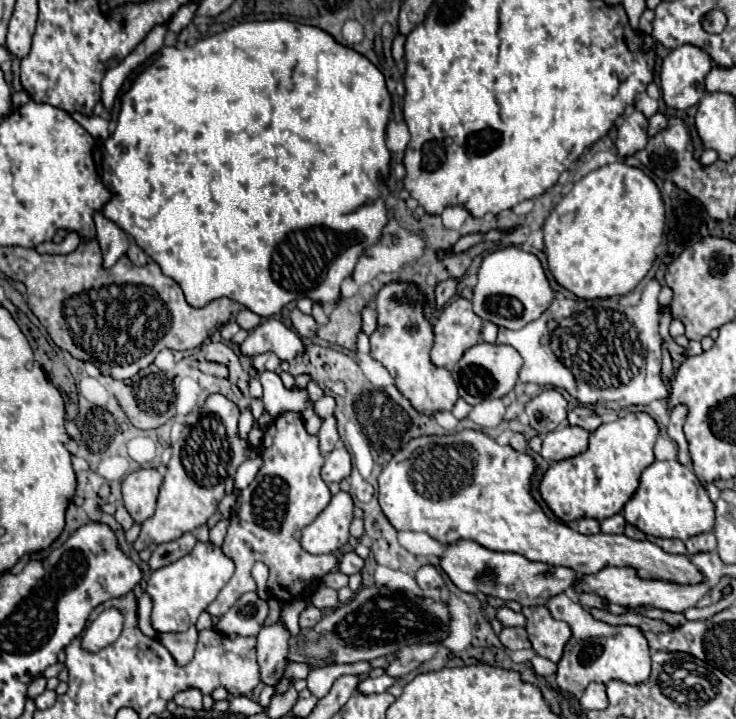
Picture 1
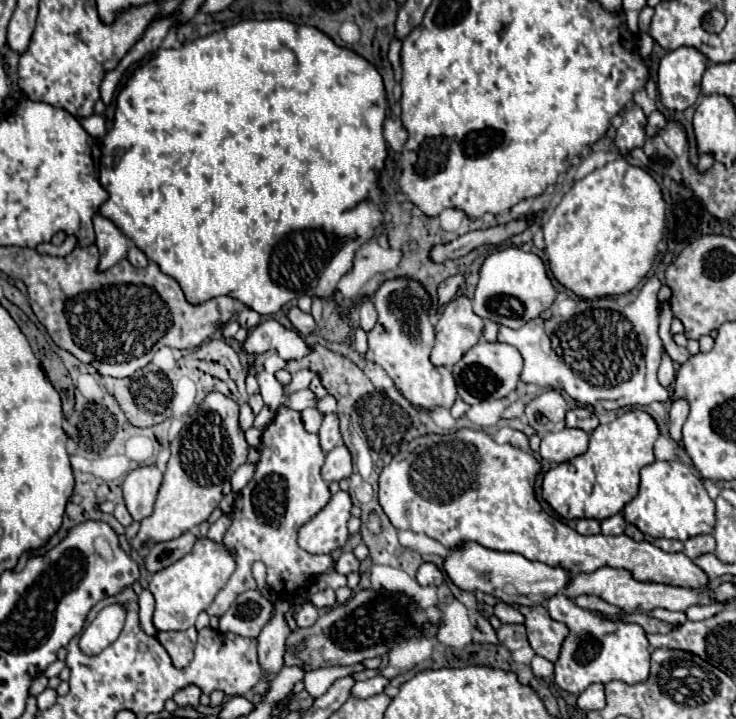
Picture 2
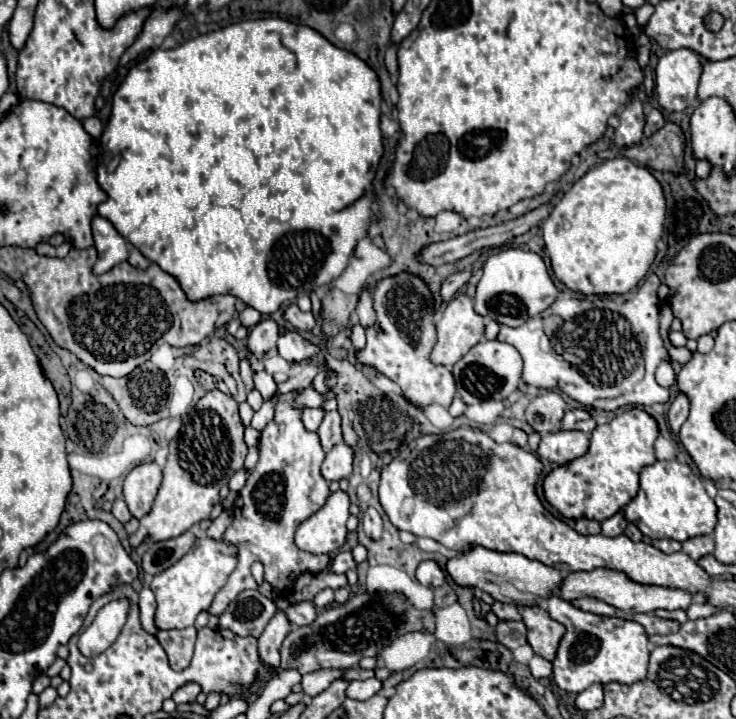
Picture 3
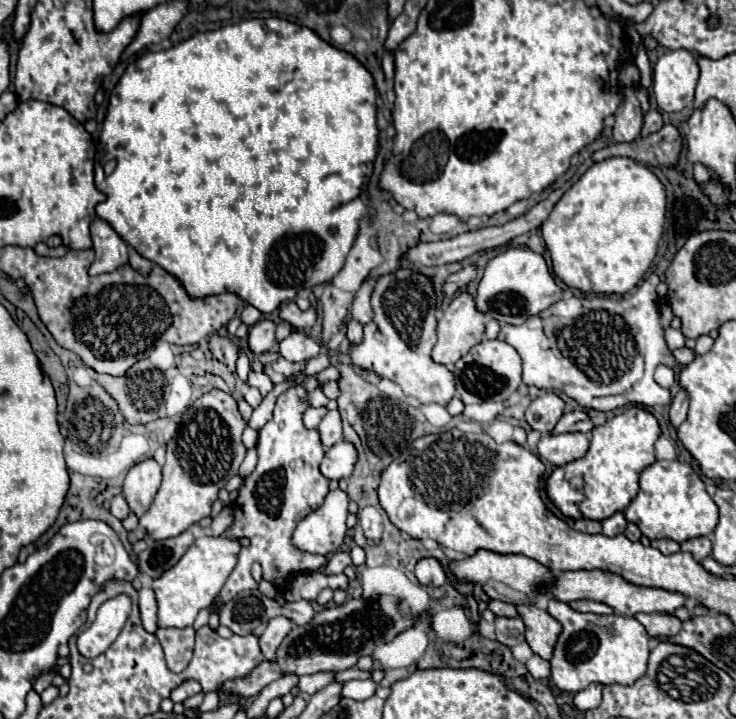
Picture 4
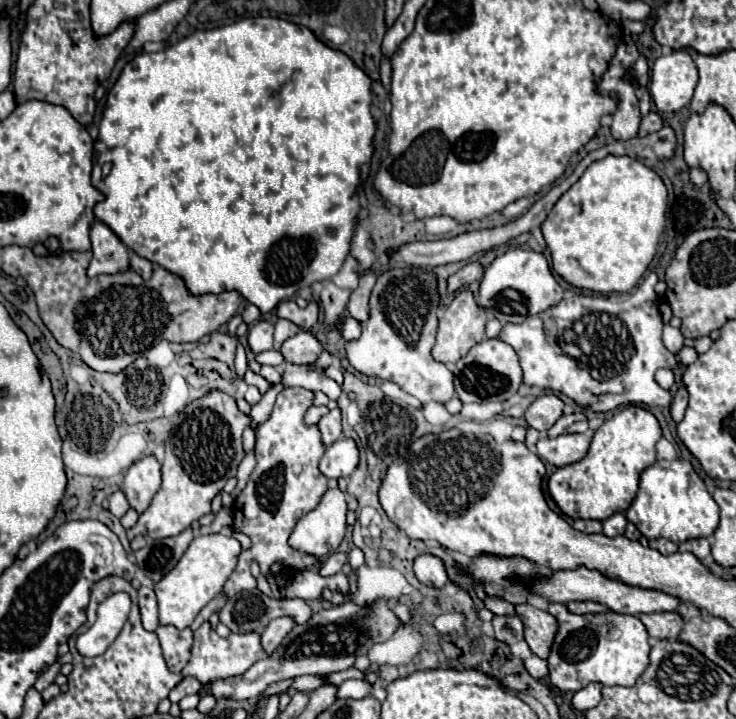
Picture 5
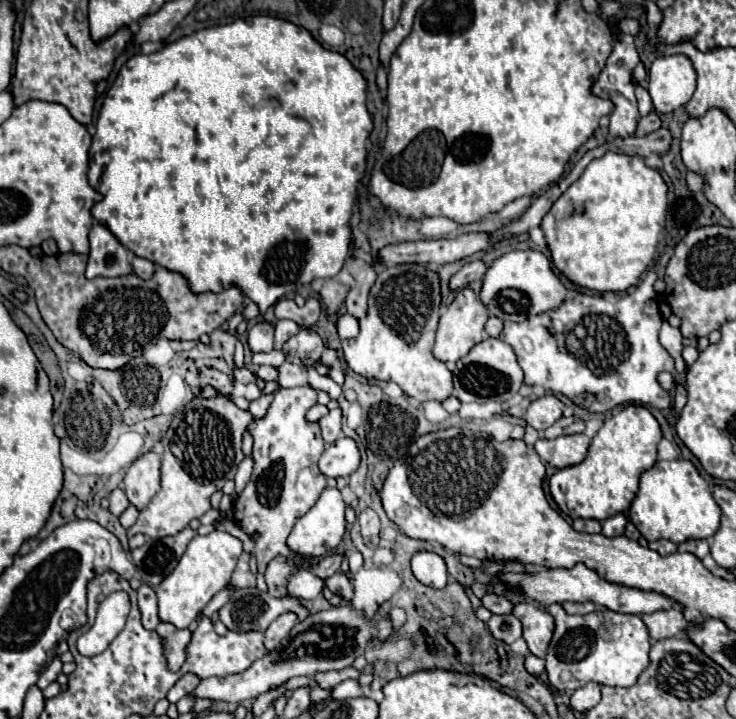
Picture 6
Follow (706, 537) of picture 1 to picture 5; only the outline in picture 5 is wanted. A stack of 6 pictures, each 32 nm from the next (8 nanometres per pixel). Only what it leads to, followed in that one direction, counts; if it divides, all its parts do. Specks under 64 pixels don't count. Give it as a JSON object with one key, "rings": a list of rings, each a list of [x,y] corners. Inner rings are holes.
{"rings":[[[694,538],[694,540],[686,540],[682,544],[678,544],[680,552],[692,552],[696,558],[704,560],[710,554],[710,544],[706,538]]]}

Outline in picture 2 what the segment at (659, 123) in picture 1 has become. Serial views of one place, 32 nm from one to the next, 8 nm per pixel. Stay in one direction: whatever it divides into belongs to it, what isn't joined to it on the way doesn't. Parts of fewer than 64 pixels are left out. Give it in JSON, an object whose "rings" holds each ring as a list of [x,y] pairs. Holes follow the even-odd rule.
{"rings":[[[652,112],[648,116],[648,124],[646,124],[646,136],[654,136],[656,132],[660,132],[666,126],[666,118],[662,116],[662,112]]]}

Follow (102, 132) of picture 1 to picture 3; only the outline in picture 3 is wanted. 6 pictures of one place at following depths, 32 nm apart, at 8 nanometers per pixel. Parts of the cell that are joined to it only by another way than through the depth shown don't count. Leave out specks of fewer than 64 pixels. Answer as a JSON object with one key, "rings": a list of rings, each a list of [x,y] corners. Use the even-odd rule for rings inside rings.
{"rings":[[[88,118],[88,120],[82,122],[82,126],[84,126],[84,130],[86,130],[92,138],[100,138],[100,134],[102,134],[102,122],[100,122],[98,118]]]}

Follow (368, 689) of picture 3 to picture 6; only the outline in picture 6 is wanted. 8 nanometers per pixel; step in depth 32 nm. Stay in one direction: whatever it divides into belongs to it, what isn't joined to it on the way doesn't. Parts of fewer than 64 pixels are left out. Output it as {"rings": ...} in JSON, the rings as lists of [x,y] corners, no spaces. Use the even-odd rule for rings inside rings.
{"rings":[[[344,680],[340,684],[336,684],[332,690],[330,690],[330,698],[332,700],[344,700],[344,698],[356,698],[356,696],[362,696],[362,688],[358,686],[356,680]]]}

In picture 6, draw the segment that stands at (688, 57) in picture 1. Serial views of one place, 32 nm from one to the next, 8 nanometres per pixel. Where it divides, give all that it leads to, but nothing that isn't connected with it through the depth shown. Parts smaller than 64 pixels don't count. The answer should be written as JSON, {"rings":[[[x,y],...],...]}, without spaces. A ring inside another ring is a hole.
{"rings":[[[660,56],[648,70],[648,94],[658,114],[670,114],[684,106],[696,88],[696,72],[692,62],[682,56]]]}

